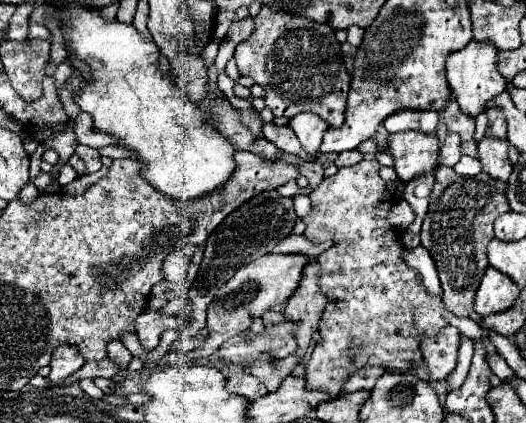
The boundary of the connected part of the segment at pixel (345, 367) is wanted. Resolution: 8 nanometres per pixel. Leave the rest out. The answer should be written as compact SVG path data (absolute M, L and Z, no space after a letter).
M360 161L360 163L350 165L350 167L340 167L336 175L326 177L326 179L310 193L312 209L310 209L310 213L302 219L302 221L306 223L304 235L306 235L312 243L313 241L328 241L328 239L336 241L334 247L330 247L328 251L320 253L318 259L316 259L318 265L320 265L320 289L322 289L322 293L326 295L328 303L326 303L326 309L324 309L324 313L322 313L320 327L318 327L318 331L320 331L320 341L316 343L316 347L314 347L314 351L312 351L312 357L310 357L308 365L306 365L306 389L308 389L308 391L324 391L324 393L330 393L330 397L336 397L336 395L340 393L342 383L346 381L346 377L348 377L352 371L360 369L360 367L378 365L378 367L384 367L384 369L388 369L388 371L400 371L400 373L404 373L404 371L410 371L410 369L422 365L422 353L420 353L422 333L434 335L434 333L438 333L438 331L446 325L446 321L442 319L442 303L440 303L440 299L432 299L432 297L424 291L418 273L416 273L414 269L406 267L406 263L404 263L402 257L400 257L400 255L402 255L402 247L404 247L404 245L402 245L402 231L394 229L394 227L386 221L386 215L388 215L388 211L390 211L390 207L392 207L392 203L390 203L392 197L386 193L384 181L380 179L378 169L380 169L378 161Z

